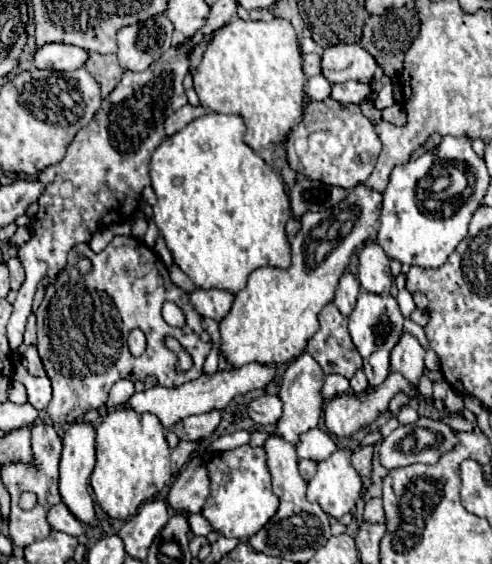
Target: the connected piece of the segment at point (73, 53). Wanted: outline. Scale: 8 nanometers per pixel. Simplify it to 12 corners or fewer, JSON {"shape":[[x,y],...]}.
{"shape":[[46,44],[34,52],[36,68],[72,72],[88,60],[84,48]]}

